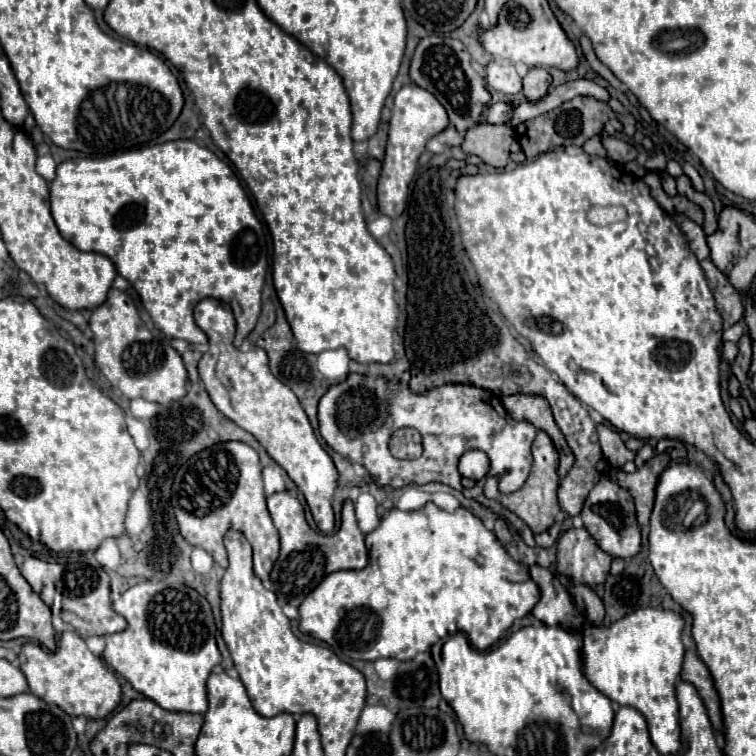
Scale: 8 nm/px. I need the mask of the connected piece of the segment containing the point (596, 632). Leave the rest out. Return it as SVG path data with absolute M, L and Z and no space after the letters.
M640 608L624 618L612 622L610 626L596 626L590 624L584 628L582 634L582 672L588 678L588 682L600 690L604 696L608 696L612 702L620 706L630 706L638 710L648 724L648 732L652 738L652 744L660 754L676 754L680 748L680 724L678 724L678 702L674 694L674 684L680 676L682 658L684 658L684 644L680 640L684 622L678 614L670 610L660 608Z

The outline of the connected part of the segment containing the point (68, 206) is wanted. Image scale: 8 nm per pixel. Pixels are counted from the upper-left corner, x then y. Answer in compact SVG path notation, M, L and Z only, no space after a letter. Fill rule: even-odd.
M172 140L172 142L152 146L146 145L142 148L128 150L128 152L120 152L120 154L66 160L66 162L58 164L56 178L50 184L50 210L52 210L52 218L54 218L54 222L56 222L64 240L74 244L82 252L98 252L98 254L108 256L114 262L118 274L128 278L128 282L138 292L138 296L142 300L142 306L150 314L154 326L158 330L162 330L168 338L182 338L190 344L202 344L202 342L206 344L206 334L196 326L194 316L192 316L194 306L204 298L216 298L216 300L222 300L222 302L232 306L234 318L236 318L234 346L240 346L242 340L252 332L252 328L258 320L258 314L260 314L260 294L262 294L262 286L264 286L264 278L266 278L266 270L268 270L268 260L270 260L270 254L272 254L272 240L268 240L268 234L266 234L264 226L260 224L260 220L256 218L256 214L252 210L252 204L250 204L244 188L240 186L236 174L232 172L232 168L228 164L224 164L208 148L198 146L194 140Z

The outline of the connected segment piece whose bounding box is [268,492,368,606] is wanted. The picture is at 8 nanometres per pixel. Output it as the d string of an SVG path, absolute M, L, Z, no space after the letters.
M276 492L268 496L268 510L280 534L280 556L274 562L270 580L274 584L274 594L282 606L300 606L306 594L312 592L322 582L322 578L336 570L356 570L368 564L368 550L364 546L364 536L356 524L354 506L350 500L342 504L342 524L334 534L314 532L310 526L306 526L302 504L288 492Z

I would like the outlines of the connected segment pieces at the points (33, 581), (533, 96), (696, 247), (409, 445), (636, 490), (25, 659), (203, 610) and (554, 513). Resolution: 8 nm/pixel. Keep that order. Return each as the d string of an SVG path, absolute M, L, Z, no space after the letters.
M28 556L22 564L22 576L26 578L26 582L32 586L32 590L36 594L40 594L46 586L52 586L54 584L54 578L52 574L56 572L60 576L60 572L64 570L60 564L48 564L48 562L42 562L34 556Z
M534 66L534 68L530 68L530 70L526 72L526 76L524 76L524 96L526 96L528 100L536 102L536 100L540 100L540 98L548 92L550 84L552 84L550 72L548 72L546 68Z
M686 218L686 220L680 224L680 228L682 228L682 232L684 232L686 240L688 240L688 246L690 246L690 250L694 252L694 256L696 256L698 260L708 258L708 256L710 256L710 250L708 250L708 244L706 244L706 234L702 232L700 224L696 224L694 220Z
M412 428L394 430L394 434L390 438L390 452L394 458L404 458L404 460L418 458L422 454L420 434Z
M654 456L648 462L644 462L644 466L638 468L634 474L618 470L618 484L624 490L628 490L630 496L634 498L638 524L644 530L648 526L648 518L650 518L650 512L652 512L652 506L654 506L656 478L658 478L660 470L664 470L664 466L666 464L660 460L660 456Z
M66 630L62 634L54 652L48 652L32 642L24 644L18 660L20 670L28 680L30 692L36 694L36 698L40 698L42 702L60 706L70 716L100 720L106 718L122 700L116 676L110 672L108 666L104 666L104 662L98 656L94 656L86 648L86 642L74 630Z
M146 580L128 588L114 602L114 610L126 618L128 626L122 632L104 636L106 648L102 660L108 666L112 666L120 676L124 676L134 690L142 692L146 698L154 700L164 710L204 714L208 710L206 678L212 672L212 668L222 662L222 656L216 646L216 624L208 600L184 584Z
M544 432L536 434L536 438L532 442L532 458L534 458L534 462L532 462L530 476L520 490L516 490L512 494L502 494L498 490L498 478L487 476L483 492L488 498L500 500L508 510L518 514L530 526L530 530L534 534L540 534L540 532L548 530L560 514L560 506L558 506L558 498L556 498L556 492L558 492L558 474L556 474L558 450L556 450L554 442L548 438L548 434L544 434Z

